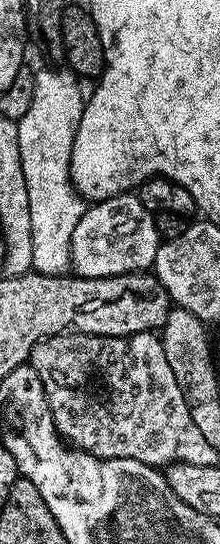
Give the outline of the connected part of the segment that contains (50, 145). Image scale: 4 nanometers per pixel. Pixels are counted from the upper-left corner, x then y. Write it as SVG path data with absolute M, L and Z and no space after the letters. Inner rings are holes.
M68 69L35 74L35 101L16 124L16 144L22 158L23 176L31 213L31 244L34 272L63 275L70 270L69 246L77 222L87 210L86 200L77 194L69 178L69 158L73 138L81 121L83 91L78 76Z

